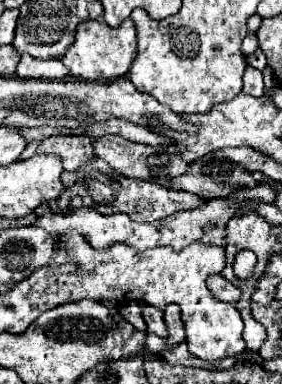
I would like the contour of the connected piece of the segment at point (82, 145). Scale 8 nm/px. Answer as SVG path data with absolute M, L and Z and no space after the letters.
M50 136L42 142L30 142L18 160L32 158L36 154L56 154L62 160L64 170L76 170L88 162L94 162L94 148L88 136Z

